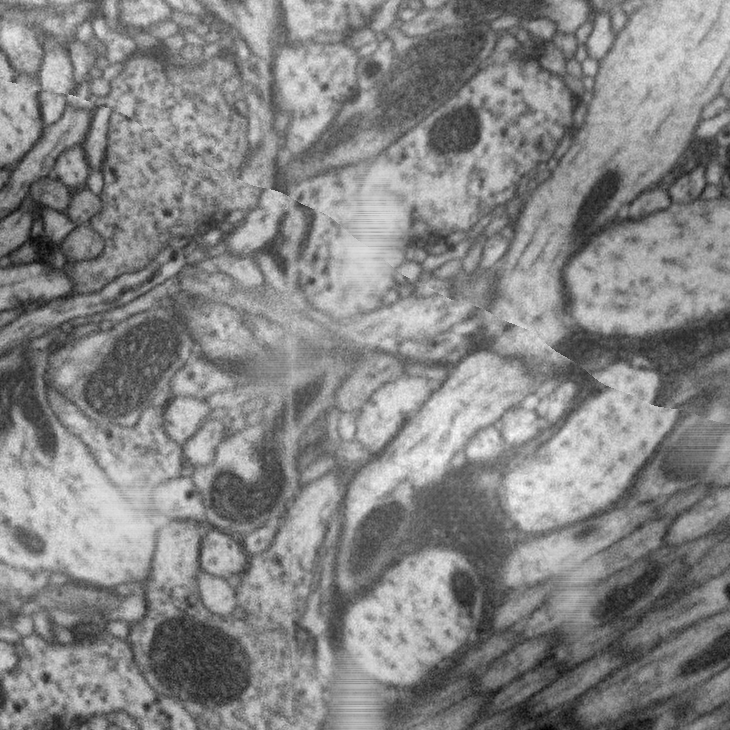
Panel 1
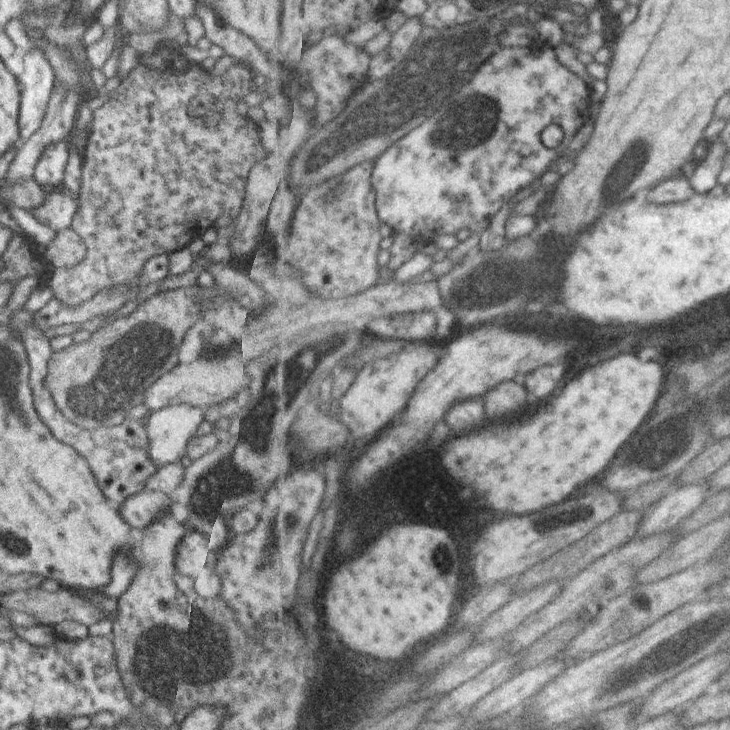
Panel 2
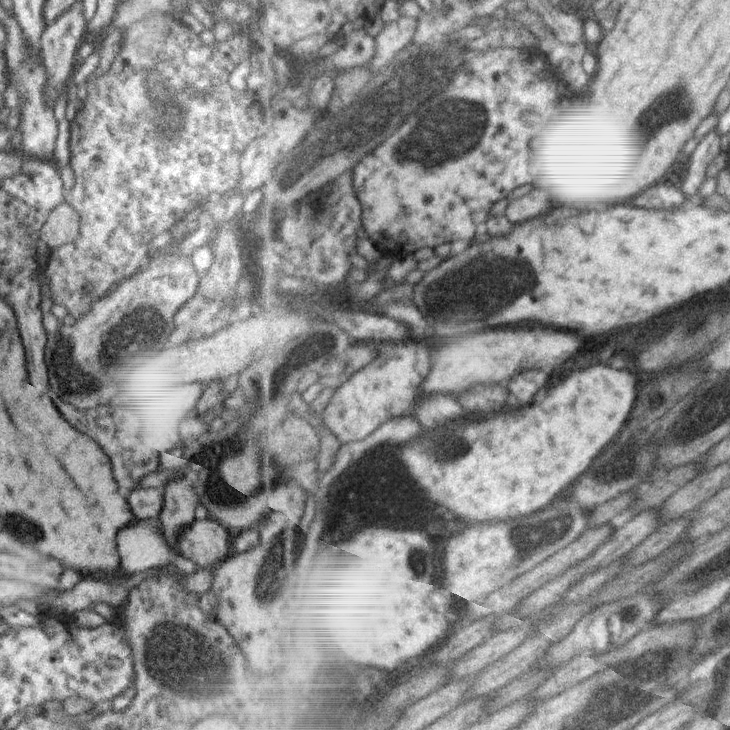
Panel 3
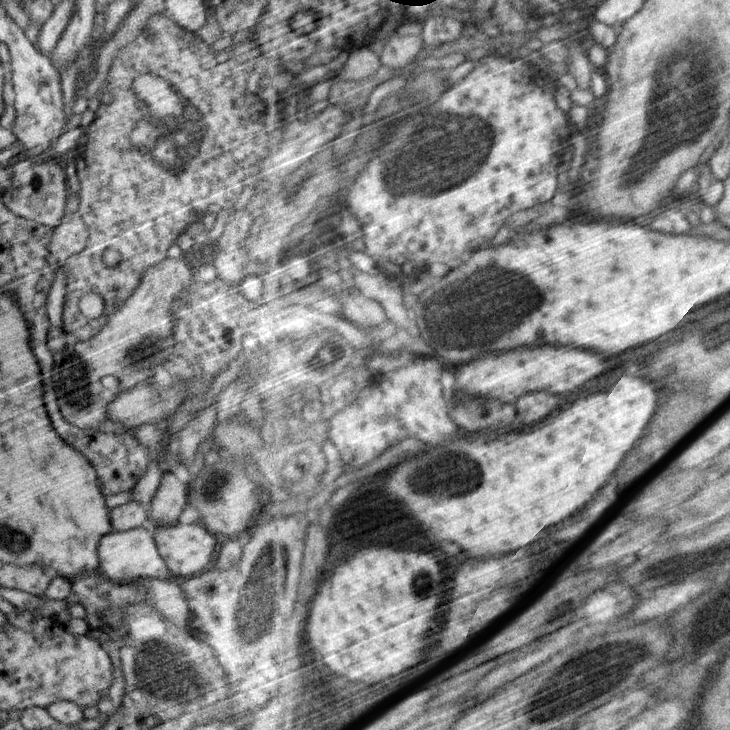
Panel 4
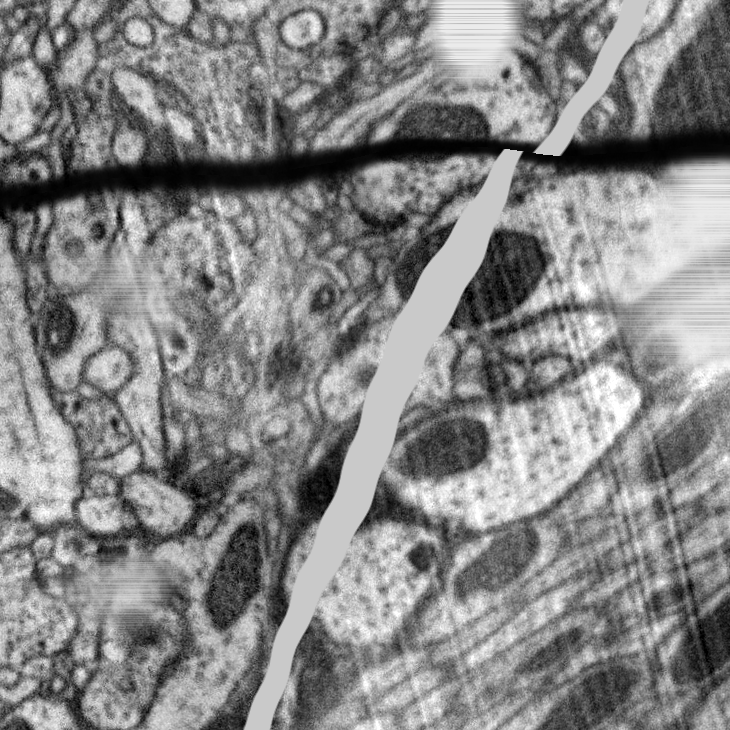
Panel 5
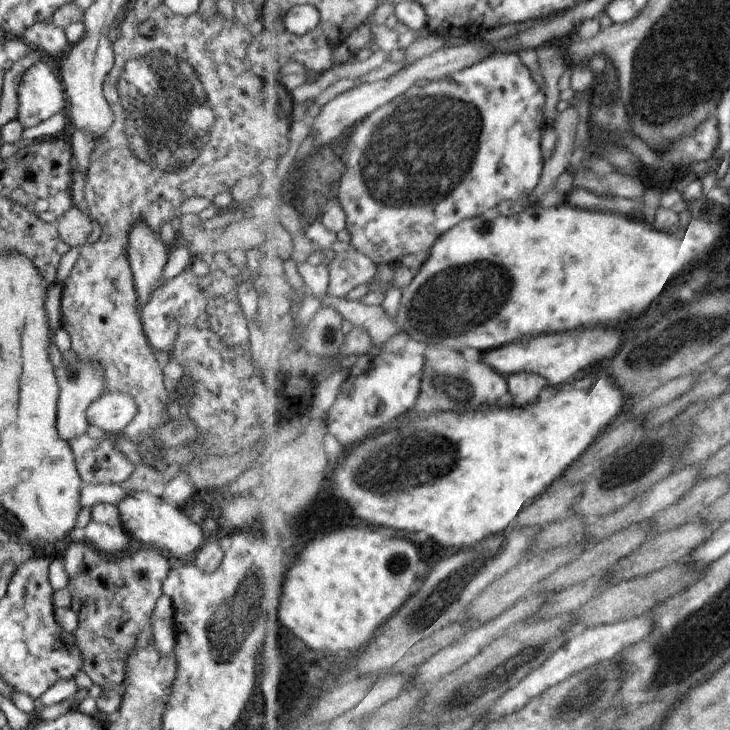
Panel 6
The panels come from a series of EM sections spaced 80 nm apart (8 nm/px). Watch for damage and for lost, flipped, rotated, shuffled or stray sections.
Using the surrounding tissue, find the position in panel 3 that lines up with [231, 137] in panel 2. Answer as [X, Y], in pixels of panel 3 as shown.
[223, 118]

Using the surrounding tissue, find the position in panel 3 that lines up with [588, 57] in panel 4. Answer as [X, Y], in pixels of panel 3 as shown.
[581, 37]

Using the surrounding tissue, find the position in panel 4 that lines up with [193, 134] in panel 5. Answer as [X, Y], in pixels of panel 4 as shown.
[201, 118]

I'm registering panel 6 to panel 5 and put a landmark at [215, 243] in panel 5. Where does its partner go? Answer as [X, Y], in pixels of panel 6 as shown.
[220, 295]

